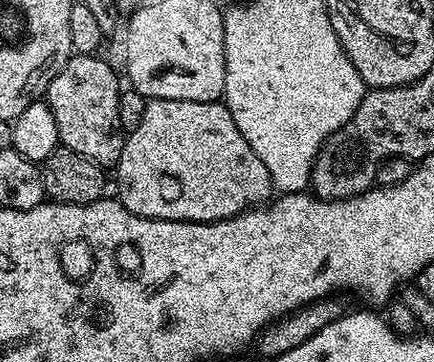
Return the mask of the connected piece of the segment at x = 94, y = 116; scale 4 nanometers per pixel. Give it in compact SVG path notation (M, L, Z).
M72 54L47 86L45 101L53 113L53 121L57 121L60 144L104 169L111 169L118 164L125 138L117 117L121 84L114 69L99 58L98 54Z

